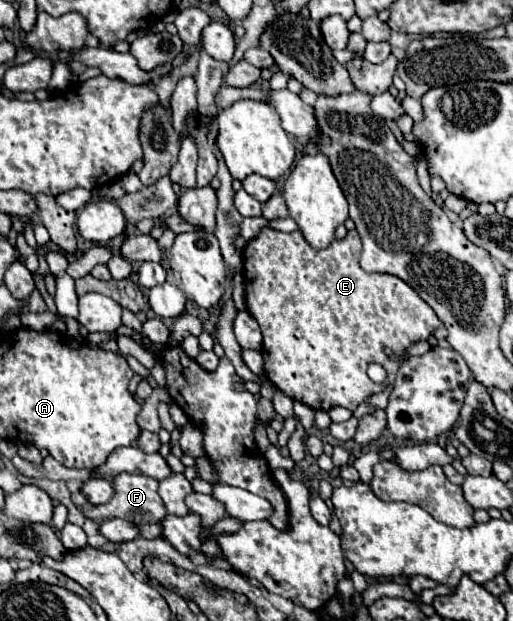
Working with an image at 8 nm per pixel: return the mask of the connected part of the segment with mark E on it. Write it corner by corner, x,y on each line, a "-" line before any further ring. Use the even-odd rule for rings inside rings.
261,229
261,233
251,239
245,249
243,249
243,279
245,279
245,305
247,305
247,311
255,317
255,321
259,323
261,327
261,333
263,333
263,359
265,359
265,375
267,379
279,389
283,391
287,397
295,399
295,401
301,401
305,405
309,405
311,409
315,411
329,411
331,407
335,405
341,405
341,407
347,407
351,411
357,409
359,403
363,403
369,395
373,393
379,393
379,391
385,391
393,381
395,381
395,375
397,375
397,369
401,367
401,355
407,353
407,349
417,343
417,341
427,341
433,331
437,327
441,327
441,321
439,317
435,315
435,311
407,285
403,283
399,277
393,277
393,275
381,275
381,273
365,273
361,267
359,267
359,251
361,251
361,239
359,239
359,233
353,229
345,235
345,239
335,239
327,249
313,249
301,235
301,231
293,231
293,233
281,233
281,231
275,231
275,229
-
383,347
389,347
393,351
393,355
397,359
391,359
383,353
-
369,363
381,363
387,371
387,381
383,381
381,385
373,383
369,377
367,377
367,365

